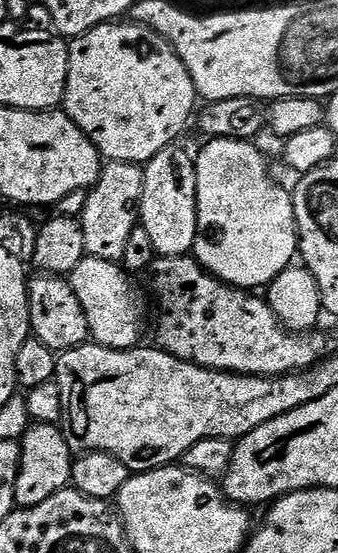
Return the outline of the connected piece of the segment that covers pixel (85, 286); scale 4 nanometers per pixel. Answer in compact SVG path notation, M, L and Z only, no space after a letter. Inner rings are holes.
M86 255L72 270L68 280L86 313L89 336L93 342L106 348L118 348L120 350L128 350L141 342L140 337L146 323L146 303L137 287L130 283L132 281L131 276L117 262Z

